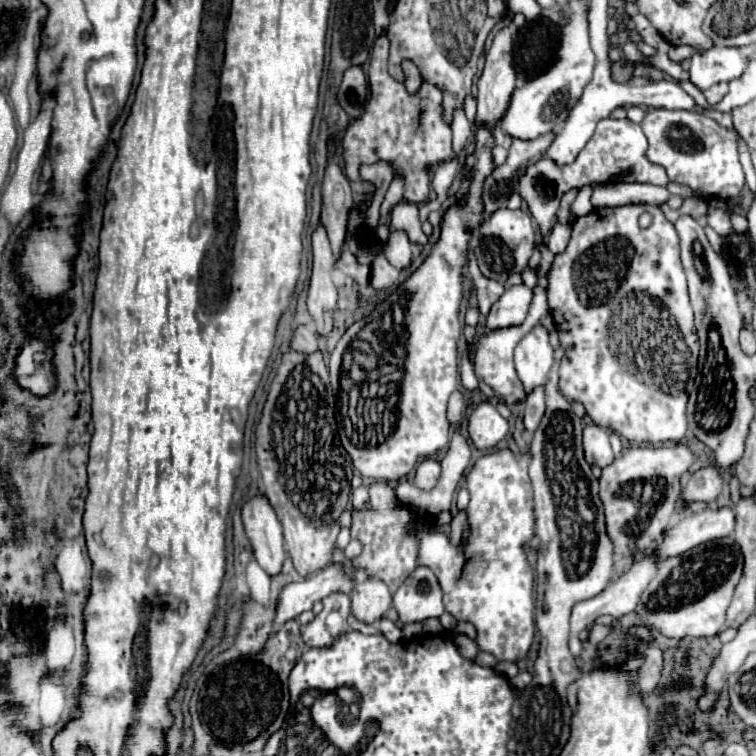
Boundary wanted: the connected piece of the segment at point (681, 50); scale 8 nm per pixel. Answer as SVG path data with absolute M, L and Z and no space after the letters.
M671 46L669 48L669 58L673 62L687 62L699 48L693 48L693 46Z

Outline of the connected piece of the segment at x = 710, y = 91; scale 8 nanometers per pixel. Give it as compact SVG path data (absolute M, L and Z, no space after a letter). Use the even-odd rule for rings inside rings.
M719 82L719 84L713 84L713 86L711 86L711 88L707 88L703 94L705 94L707 102L713 106L713 104L721 102L721 100L723 100L723 96L727 94L727 82Z

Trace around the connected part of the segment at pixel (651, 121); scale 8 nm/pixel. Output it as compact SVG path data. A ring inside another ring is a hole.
M663 108L647 112L641 128L649 142L647 158L653 164L661 164L671 182L685 184L705 196L719 196L725 200L741 194L745 174L737 152L737 132L719 126L701 112L671 112Z

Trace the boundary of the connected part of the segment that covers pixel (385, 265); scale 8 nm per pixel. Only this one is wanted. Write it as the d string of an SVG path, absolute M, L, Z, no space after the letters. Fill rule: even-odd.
M383 254L377 256L377 260L371 264L371 280L373 288L391 288L399 278L399 270L393 268Z

